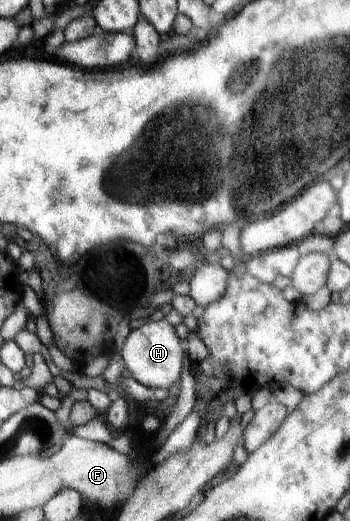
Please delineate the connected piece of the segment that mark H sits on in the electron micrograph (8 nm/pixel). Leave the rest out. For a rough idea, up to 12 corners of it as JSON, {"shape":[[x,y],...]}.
{"shape":[[163,317],[131,330],[120,354],[139,384],[167,390],[184,345]]}

